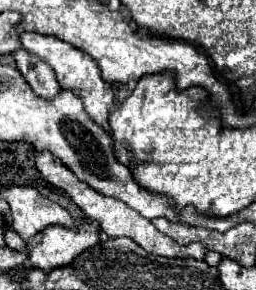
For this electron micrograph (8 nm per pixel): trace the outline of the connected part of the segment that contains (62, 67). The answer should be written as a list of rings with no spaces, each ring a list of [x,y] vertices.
[[[25,32],[19,38],[21,38],[21,44],[23,44],[23,50],[27,50],[29,54],[39,56],[45,64],[49,64],[53,68],[53,72],[55,72],[55,78],[57,78],[59,86],[63,90],[73,90],[75,94],[79,94],[79,98],[83,100],[85,112],[91,116],[91,120],[95,120],[99,126],[103,126],[109,132],[107,118],[109,118],[109,106],[113,104],[113,90],[111,90],[111,86],[107,82],[103,82],[97,64],[85,52],[75,50],[73,46],[67,46],[59,38],[31,34],[31,32]]]

